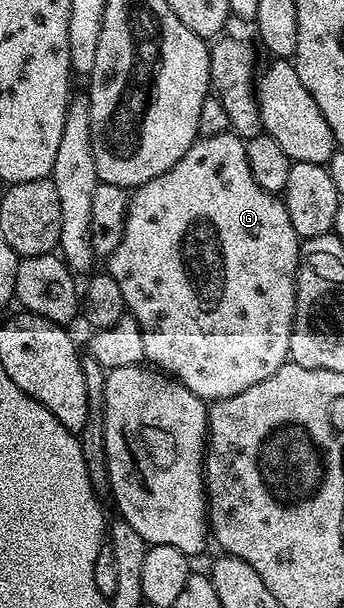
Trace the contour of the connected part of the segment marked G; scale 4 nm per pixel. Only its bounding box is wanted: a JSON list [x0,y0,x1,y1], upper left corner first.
[109,133,300,401]

